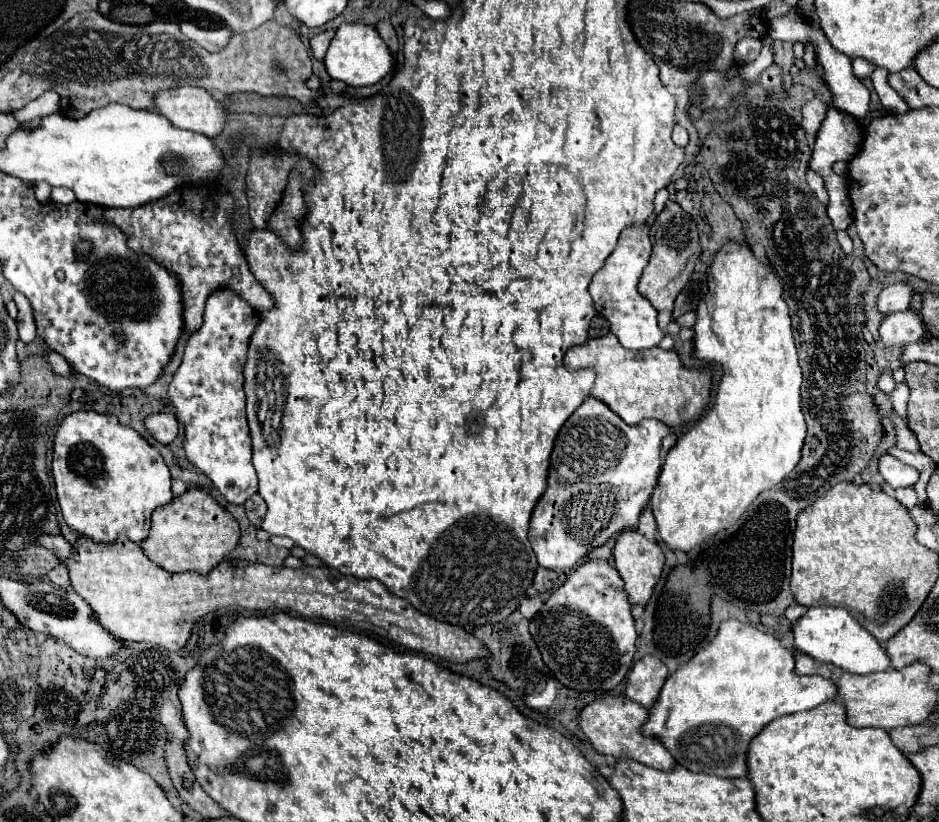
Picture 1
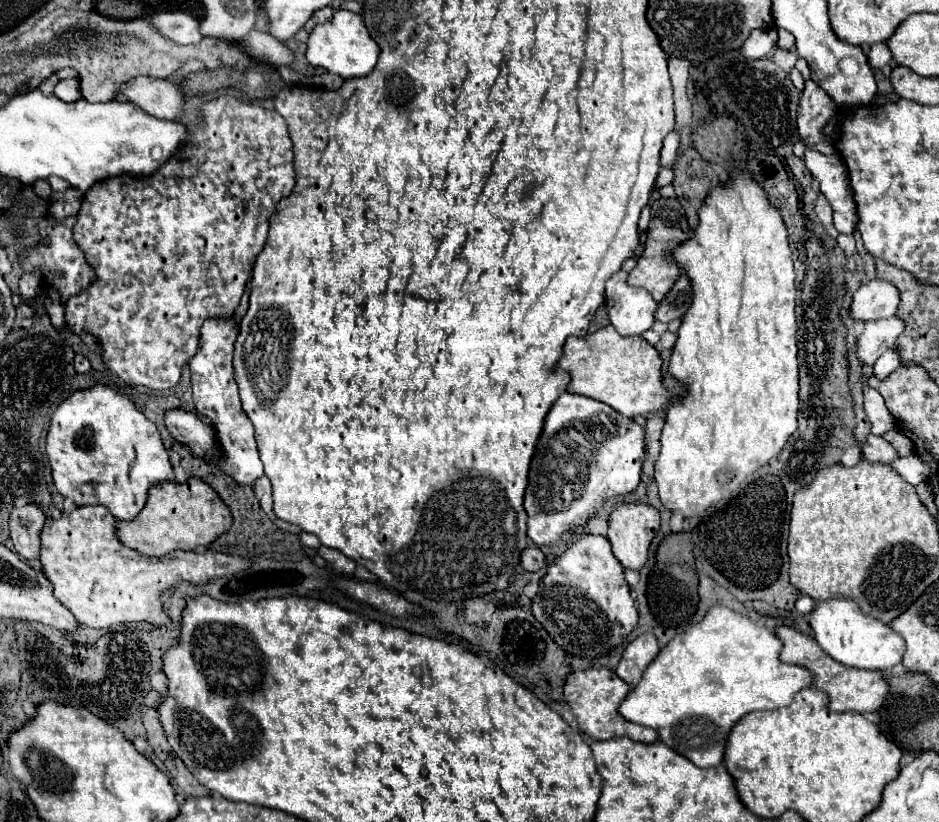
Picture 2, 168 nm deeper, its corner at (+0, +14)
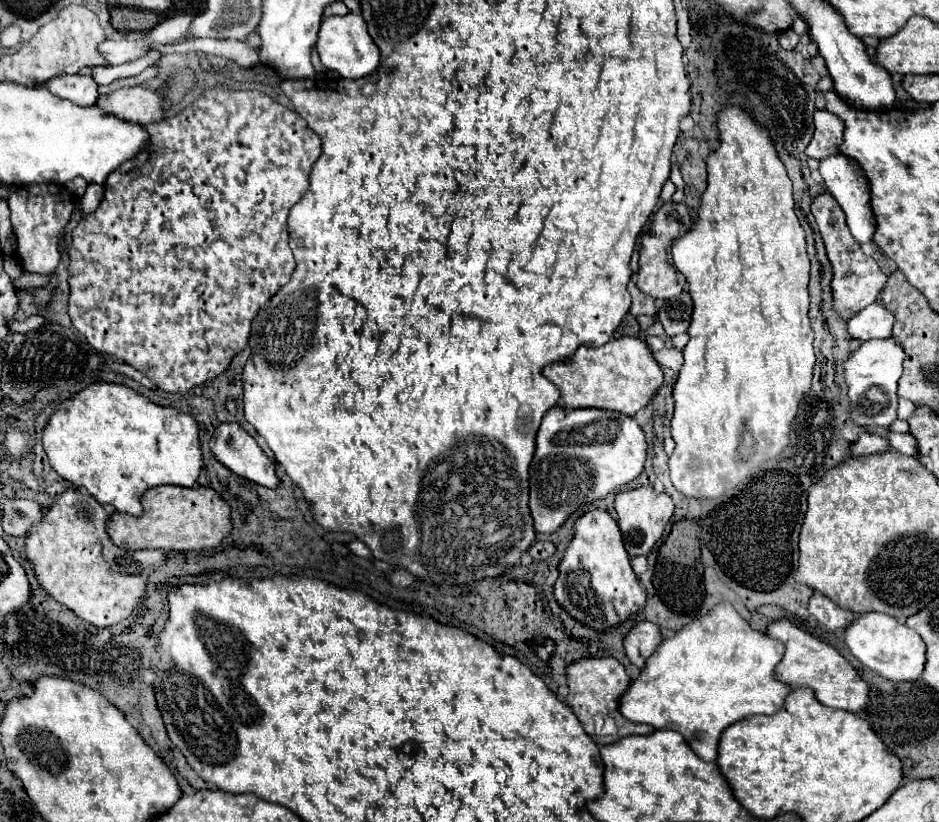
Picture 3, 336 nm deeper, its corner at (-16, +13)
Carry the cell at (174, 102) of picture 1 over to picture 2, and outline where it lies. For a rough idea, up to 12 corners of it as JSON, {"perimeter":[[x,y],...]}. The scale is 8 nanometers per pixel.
{"perimeter":[[138,76],[118,96],[160,120],[178,120],[176,84]]}

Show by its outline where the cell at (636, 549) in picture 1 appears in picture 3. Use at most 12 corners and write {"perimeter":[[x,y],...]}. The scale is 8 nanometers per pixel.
{"perimeter":[[652,487],[618,493],[614,509],[630,557],[648,557],[674,515]]}

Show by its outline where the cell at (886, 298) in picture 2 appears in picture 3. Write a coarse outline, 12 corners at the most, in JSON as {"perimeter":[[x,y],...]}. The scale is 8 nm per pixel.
{"perimeter":[[882,301],[848,321],[852,339],[892,335],[894,317]]}

